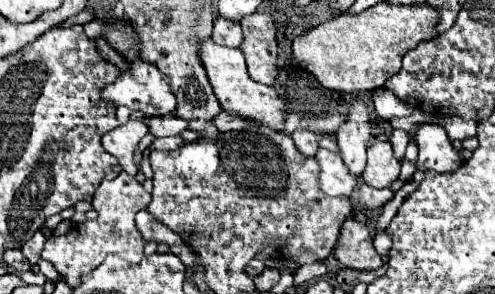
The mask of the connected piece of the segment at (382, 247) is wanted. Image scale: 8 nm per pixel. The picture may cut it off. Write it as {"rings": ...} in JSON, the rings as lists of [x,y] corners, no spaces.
{"rings":[[[389,229],[375,231],[373,243],[375,243],[375,249],[379,249],[379,255],[385,257],[389,253],[389,249],[391,249],[391,233],[389,233]]]}

